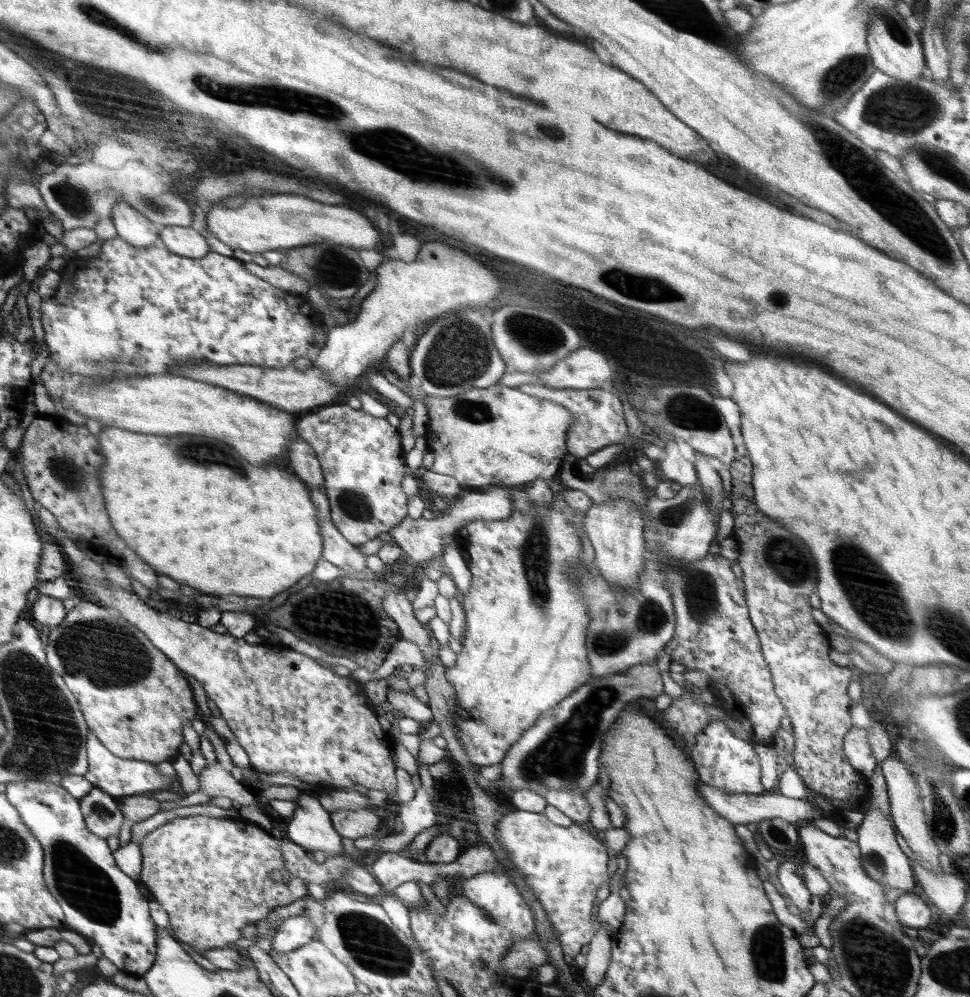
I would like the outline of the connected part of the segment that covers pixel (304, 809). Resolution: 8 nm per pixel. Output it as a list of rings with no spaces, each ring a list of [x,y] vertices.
[[[301,793],[293,800],[296,810],[288,821],[286,838],[309,853],[320,851],[326,857],[343,855],[342,837],[334,830],[331,816],[317,796]]]

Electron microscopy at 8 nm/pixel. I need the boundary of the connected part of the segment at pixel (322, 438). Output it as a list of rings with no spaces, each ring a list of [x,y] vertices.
[[[347,404],[328,406],[298,422],[301,438],[321,459],[332,522],[353,545],[366,544],[380,532],[390,532],[408,516],[406,494],[402,492],[402,478],[407,472],[404,472],[404,451],[398,429],[384,418],[353,410]]]

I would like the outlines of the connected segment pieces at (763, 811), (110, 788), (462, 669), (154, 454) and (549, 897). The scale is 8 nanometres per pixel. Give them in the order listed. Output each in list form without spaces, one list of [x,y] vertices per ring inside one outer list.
[[[697,782],[700,794],[705,798],[705,801],[729,822],[736,823],[760,823],[767,818],[783,818],[792,825],[799,825],[802,821],[813,821],[816,814],[824,814],[824,810],[820,810],[814,803],[809,803],[805,800],[786,798],[777,791],[764,792],[760,794],[744,794],[732,793],[728,794],[725,790],[708,786],[703,782]]]
[[[92,730],[89,733],[88,745],[90,772],[98,779],[96,786],[100,790],[106,791],[106,794],[111,794],[115,797],[126,797],[146,791],[159,790],[162,784],[172,783],[173,776],[166,777],[165,775],[160,775],[156,771],[156,764],[152,762],[120,758],[118,755],[112,754],[105,747],[104,743],[94,736]]]
[[[520,487],[520,490],[516,490],[516,488],[510,490],[512,492],[510,496],[513,499],[513,502],[511,502],[513,507],[508,518],[503,518],[502,520],[484,520],[479,518],[479,520],[469,522],[462,528],[455,530],[454,534],[452,534],[453,542],[458,545],[466,564],[468,564],[472,580],[468,592],[462,599],[466,621],[466,632],[461,640],[463,649],[457,654],[455,665],[445,669],[445,677],[452,684],[456,693],[453,723],[455,728],[457,728],[457,739],[466,751],[471,764],[479,768],[481,766],[494,766],[494,764],[504,760],[511,746],[516,741],[521,740],[527,730],[537,724],[538,717],[542,712],[554,708],[556,704],[562,702],[564,698],[570,696],[572,692],[586,684],[592,677],[591,664],[585,646],[585,638],[589,634],[589,606],[587,606],[585,601],[585,595],[581,594],[581,590],[578,590],[577,586],[573,586],[572,580],[568,578],[568,572],[572,570],[572,564],[580,560],[578,556],[582,552],[582,544],[580,544],[576,528],[582,526],[584,512],[588,512],[592,508],[593,499],[589,498],[588,495],[580,494],[580,491],[576,492],[576,490],[564,488],[564,490],[560,491],[560,494],[553,493],[552,499],[554,502],[548,511],[538,511],[536,510],[536,505],[530,502],[530,497],[522,488],[528,487]]]
[[[105,427],[97,435],[101,448],[101,453],[105,456],[105,463],[101,466],[99,474],[102,476],[102,495],[108,508],[109,518],[114,520],[112,525],[121,539],[140,558],[144,558],[153,569],[166,576],[170,576],[179,584],[186,584],[201,590],[203,594],[215,597],[230,596],[256,596],[256,598],[272,598],[280,592],[284,592],[288,586],[296,584],[302,576],[307,576],[316,568],[316,562],[320,560],[323,551],[323,540],[320,536],[320,527],[317,521],[315,504],[310,502],[310,492],[306,484],[300,482],[294,474],[282,472],[276,466],[266,466],[264,468],[254,468],[250,466],[242,456],[238,456],[230,446],[226,446],[220,440],[206,438],[192,433],[176,434],[176,436],[150,436],[130,432],[116,427]]]
[[[527,810],[506,813],[496,827],[496,839],[498,845],[508,851],[508,859],[518,874],[524,876],[528,891],[536,895],[546,911],[563,954],[576,957],[580,948],[591,941],[599,928],[597,916],[592,918],[592,902],[596,900],[596,890],[602,882],[610,880],[607,848],[576,823],[570,827],[556,826],[544,813]]]

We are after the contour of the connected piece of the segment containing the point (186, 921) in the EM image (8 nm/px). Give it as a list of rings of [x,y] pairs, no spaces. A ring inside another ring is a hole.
[[[188,816],[177,818],[163,826],[148,832],[140,840],[142,854],[141,878],[142,885],[162,908],[166,908],[172,927],[172,935],[182,942],[192,946],[196,952],[217,949],[227,946],[229,942],[236,942],[241,938],[241,928],[255,923],[279,906],[286,906],[306,894],[306,884],[298,877],[298,884],[294,892],[278,892],[276,894],[272,882],[268,880],[270,870],[284,870],[284,860],[280,852],[280,840],[268,836],[258,826],[248,822],[236,822],[226,818],[212,818],[211,816]]]

